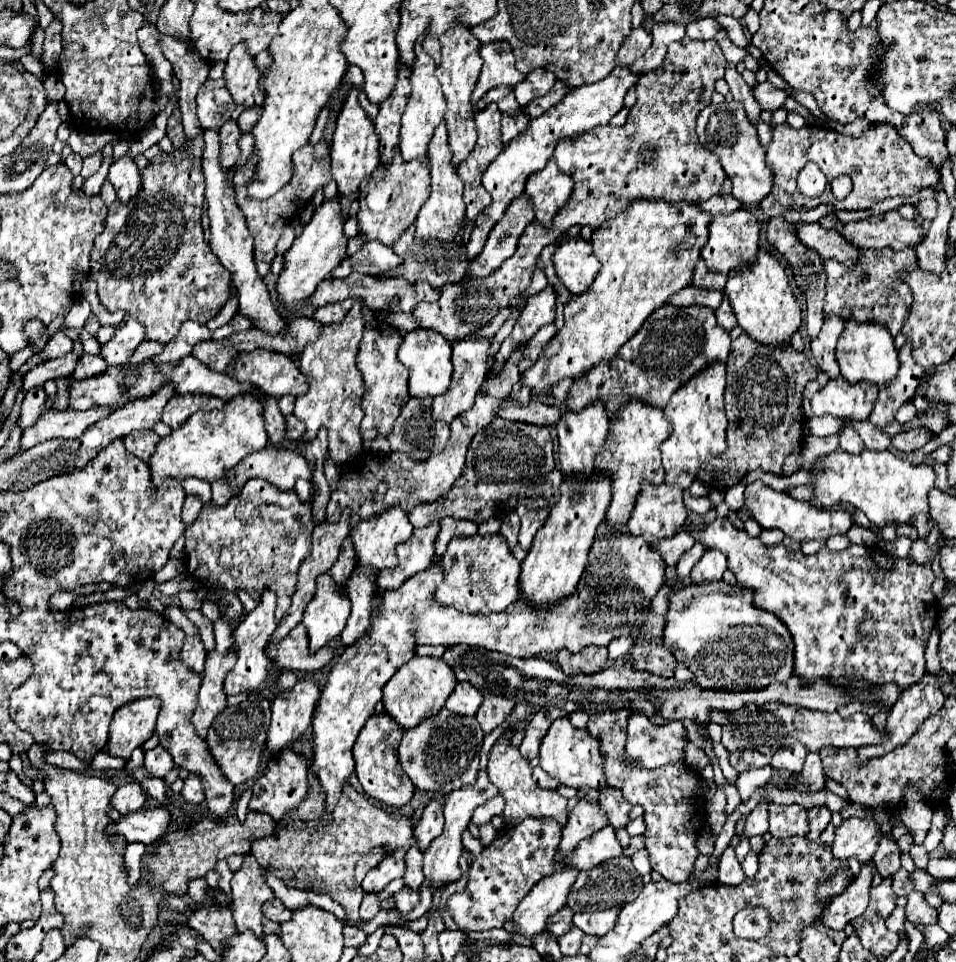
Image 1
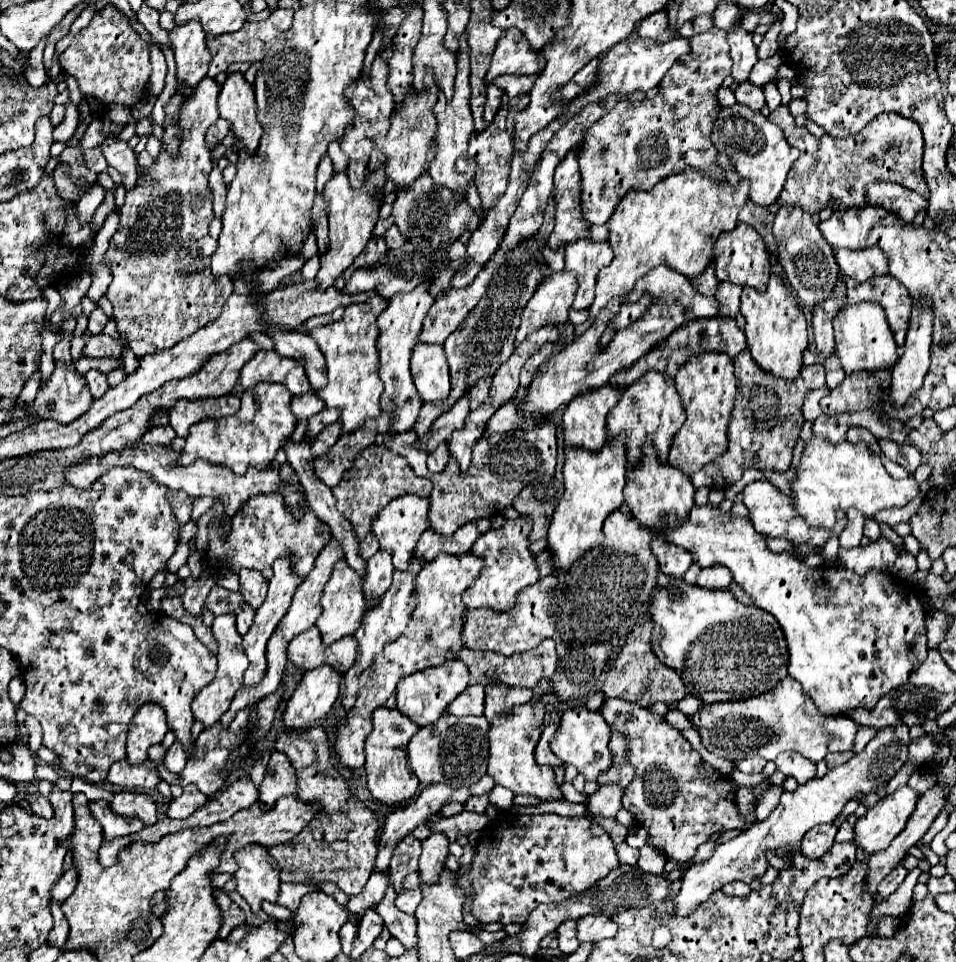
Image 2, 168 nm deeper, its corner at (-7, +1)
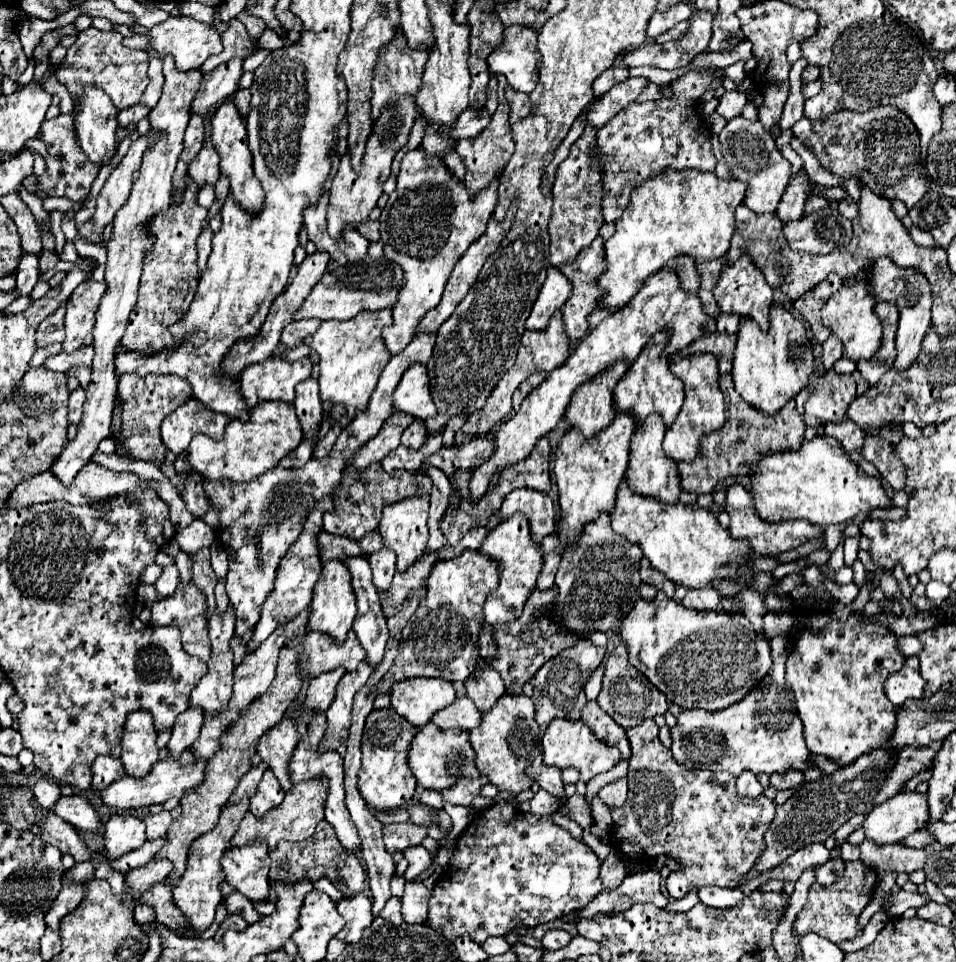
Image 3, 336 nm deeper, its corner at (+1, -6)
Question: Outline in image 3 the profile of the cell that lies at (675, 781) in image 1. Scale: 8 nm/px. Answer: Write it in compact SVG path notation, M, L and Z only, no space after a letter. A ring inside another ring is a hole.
M652 718L644 720L640 726L626 730L632 758L628 768L628 800L620 808L612 808L612 828L610 834L618 846L618 850L634 860L648 862L658 854L668 854L680 860L683 870L671 872L666 879L666 888L671 897L680 899L688 893L692 884L700 886L722 886L732 888L732 880L748 872L748 866L754 864L756 856L764 850L764 832L772 820L772 812L776 810L774 800L764 794L758 798L744 798L736 792L736 776L730 772L718 770L688 770L678 764L670 752L658 740L658 726Z

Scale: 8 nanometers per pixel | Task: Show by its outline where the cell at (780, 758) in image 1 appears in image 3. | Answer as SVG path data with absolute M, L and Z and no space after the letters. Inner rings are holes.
M796 770L796 772L776 772L770 776L770 784L776 788L776 790L794 790L798 788L800 784L804 782L804 772Z

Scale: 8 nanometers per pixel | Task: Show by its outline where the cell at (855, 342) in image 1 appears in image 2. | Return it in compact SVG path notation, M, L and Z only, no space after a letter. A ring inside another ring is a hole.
M846 303L834 317L834 335L836 335L836 355L846 373L878 371L898 361L896 341L888 327L886 313L876 303L858 303L858 305Z

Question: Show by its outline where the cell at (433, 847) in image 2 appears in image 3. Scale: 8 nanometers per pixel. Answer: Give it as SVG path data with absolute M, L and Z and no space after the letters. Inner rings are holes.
M408 880L402 896L402 916L408 924L422 924L428 916L428 902L432 892L424 886L424 882Z

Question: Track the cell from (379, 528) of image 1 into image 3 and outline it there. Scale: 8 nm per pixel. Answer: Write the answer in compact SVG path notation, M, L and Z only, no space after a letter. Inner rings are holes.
M424 494L424 496L404 498L396 504L388 504L382 510L382 520L380 520L378 532L384 540L384 546L392 548L398 556L396 572L404 572L426 550L426 542L428 542L428 506L430 506L430 500L428 500L428 494Z

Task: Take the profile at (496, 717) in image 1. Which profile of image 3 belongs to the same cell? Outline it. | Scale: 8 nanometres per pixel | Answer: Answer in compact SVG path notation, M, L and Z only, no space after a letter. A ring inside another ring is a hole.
M478 668L476 680L466 680L466 690L468 698L476 704L476 708L482 714L488 712L488 708L492 708L496 700L506 692L500 674L492 668Z

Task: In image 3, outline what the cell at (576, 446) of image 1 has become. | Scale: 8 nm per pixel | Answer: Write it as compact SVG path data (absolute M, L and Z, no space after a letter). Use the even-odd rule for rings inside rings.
M622 360L612 364L608 372L580 384L566 408L564 418L572 428L576 428L584 438L592 438L602 432L612 420L612 390L616 382L624 376L628 364Z

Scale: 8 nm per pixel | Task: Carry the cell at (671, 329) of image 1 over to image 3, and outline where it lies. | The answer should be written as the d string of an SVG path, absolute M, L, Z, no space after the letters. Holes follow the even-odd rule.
M712 332L708 336L702 336L700 340L692 342L688 348L676 352L676 356L690 356L690 354L704 354L712 352L720 360L720 372L730 372L732 370L732 360L734 360L734 348L736 348L736 334L726 334L726 332Z

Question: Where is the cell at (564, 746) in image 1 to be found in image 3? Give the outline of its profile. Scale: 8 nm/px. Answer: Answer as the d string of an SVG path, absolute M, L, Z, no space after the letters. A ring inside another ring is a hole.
M552 720L546 734L542 736L542 750L544 750L544 764L558 768L576 768L580 772L582 782L588 782L596 774L610 770L620 760L620 752L612 746L604 746L582 720L578 722Z

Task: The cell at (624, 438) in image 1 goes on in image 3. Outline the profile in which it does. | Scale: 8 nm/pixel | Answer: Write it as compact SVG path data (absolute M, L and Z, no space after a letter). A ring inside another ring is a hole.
M658 332L644 346L644 350L636 358L636 362L628 368L626 376L614 388L614 410L632 414L638 424L644 422L652 412L656 412L664 418L666 428L670 428L684 404L684 386L676 376L672 376L672 372L668 370L668 360L666 360L666 356L662 356L662 348L664 348L666 340L668 340L668 334Z

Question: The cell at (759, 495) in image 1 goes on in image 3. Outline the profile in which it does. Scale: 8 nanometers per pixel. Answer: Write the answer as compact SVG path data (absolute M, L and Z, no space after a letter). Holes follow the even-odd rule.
M734 484L734 486L728 488L724 510L730 514L730 528L728 528L728 532L734 538L750 540L750 544L752 544L756 554L778 556L782 552L790 552L790 550L806 544L806 542L812 542L812 540L818 540L818 542L824 544L824 528L818 526L818 524L812 524L808 520L784 520L784 522L766 522L766 520L762 520L756 514L754 498L740 484Z

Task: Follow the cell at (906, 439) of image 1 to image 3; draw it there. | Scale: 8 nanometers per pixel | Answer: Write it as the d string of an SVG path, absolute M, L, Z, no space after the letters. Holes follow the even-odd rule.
M868 434L866 440L864 440L864 452L862 452L862 456L878 468L878 472L882 474L882 478L894 490L902 490L904 488L904 484L906 484L904 464L896 456L896 452L894 452L894 448L892 448L890 442L882 440L880 436Z

